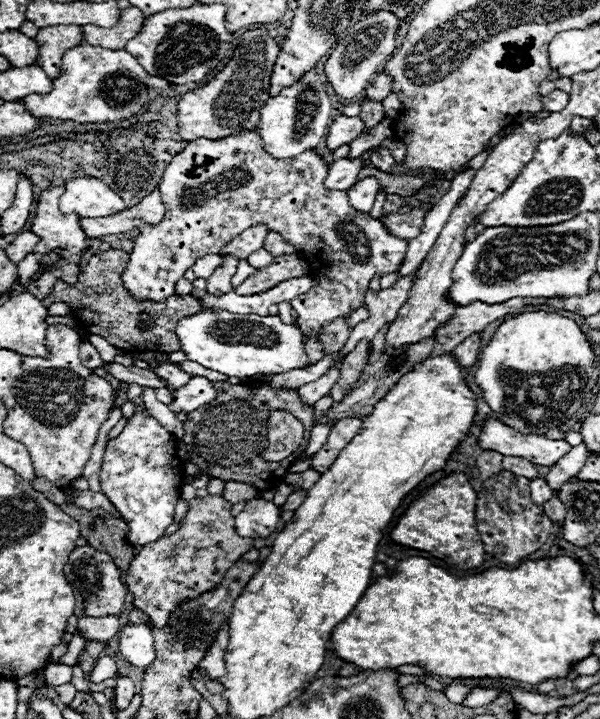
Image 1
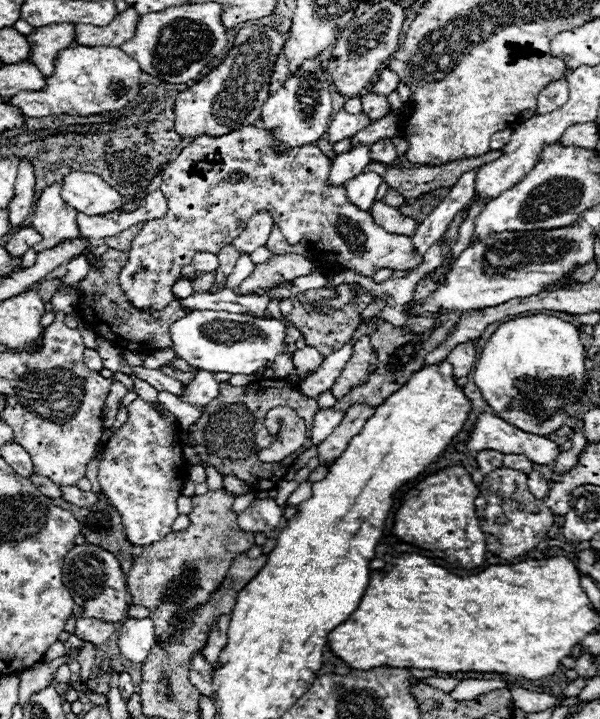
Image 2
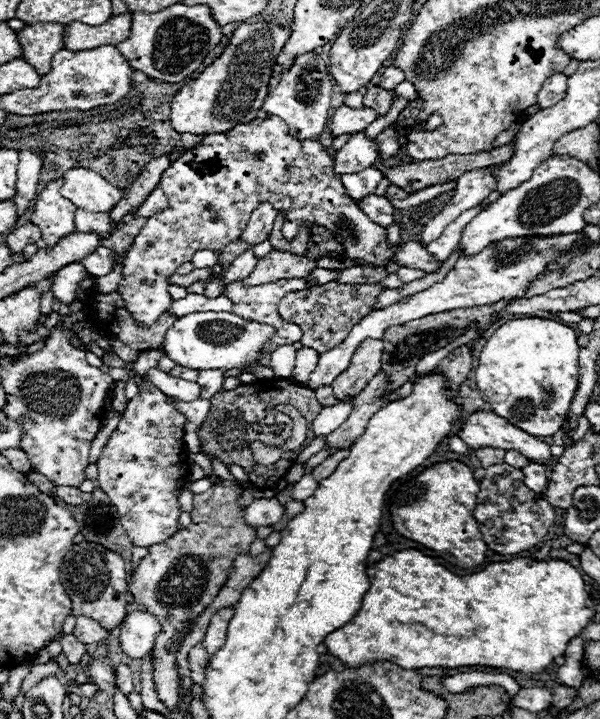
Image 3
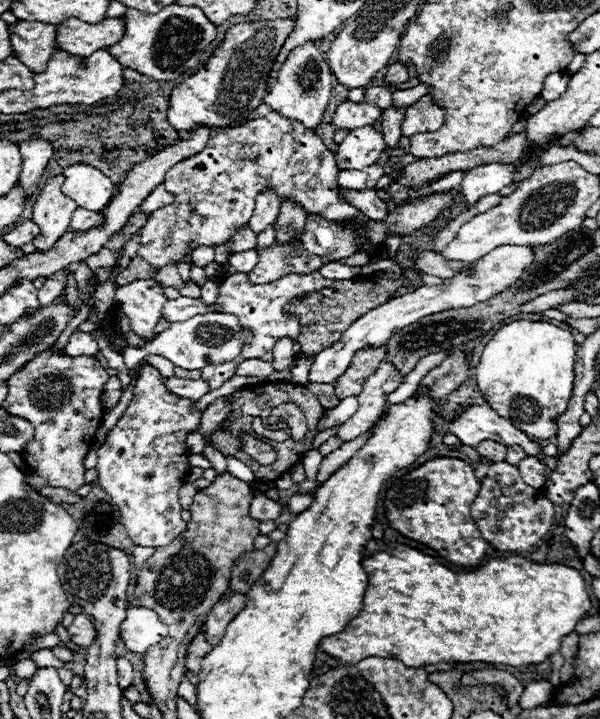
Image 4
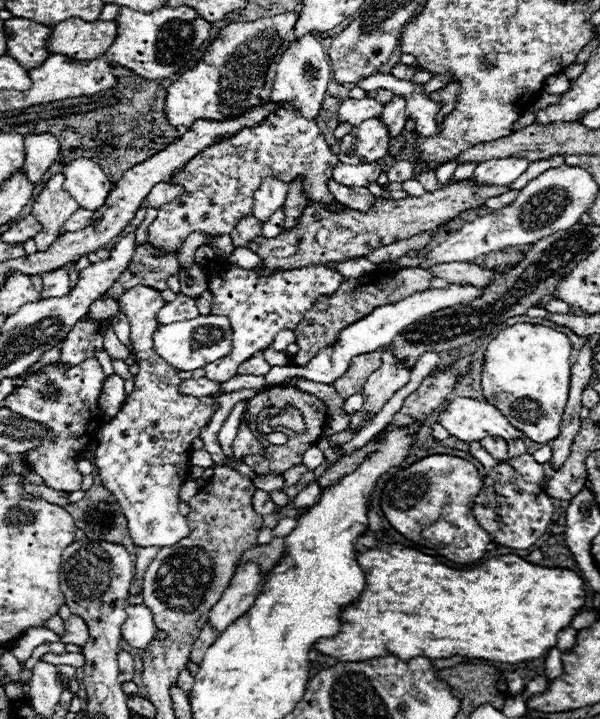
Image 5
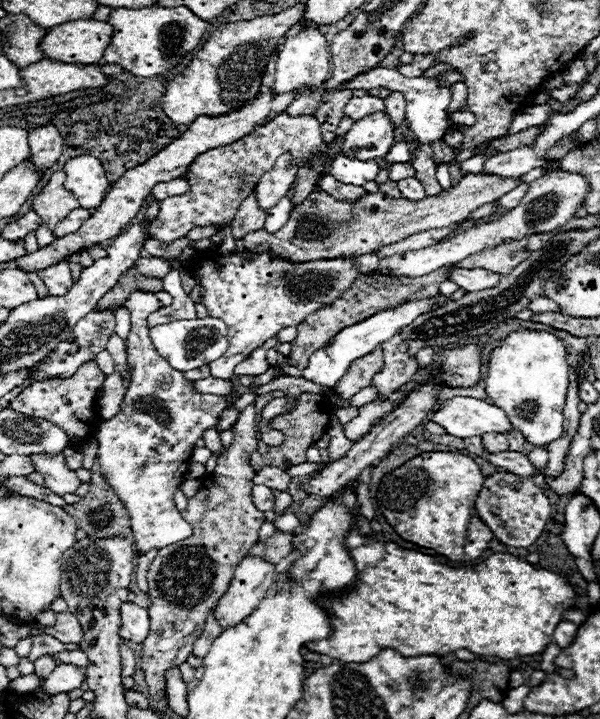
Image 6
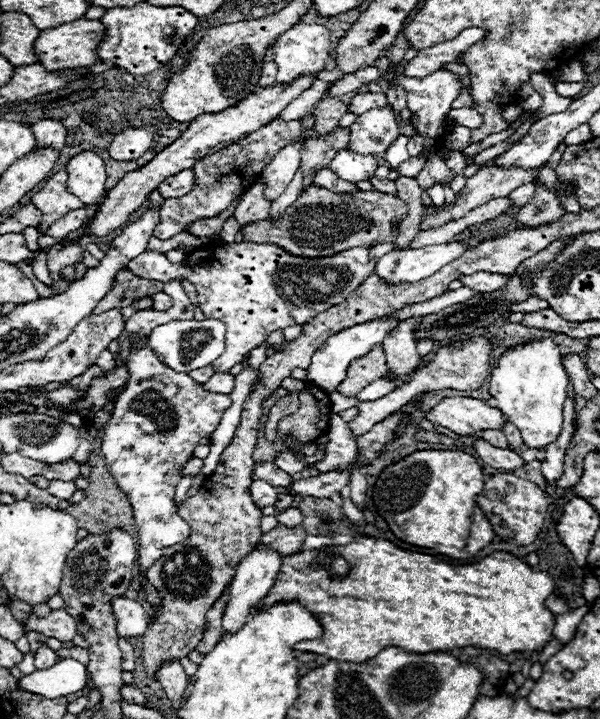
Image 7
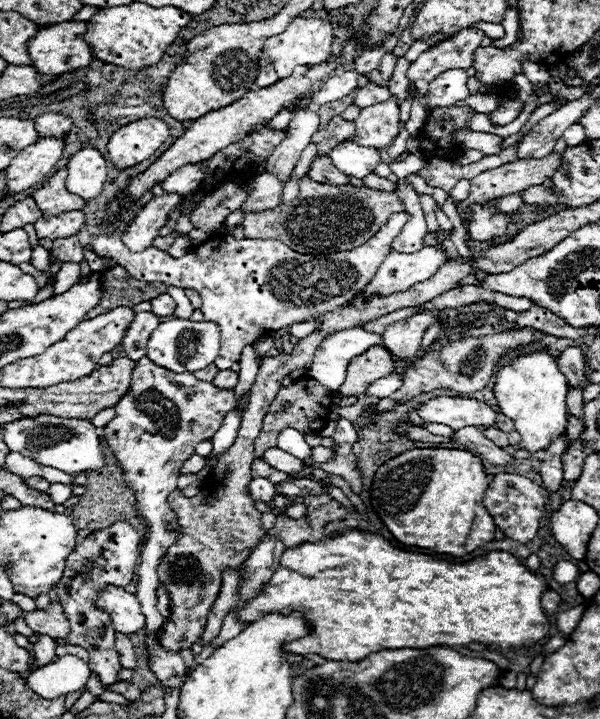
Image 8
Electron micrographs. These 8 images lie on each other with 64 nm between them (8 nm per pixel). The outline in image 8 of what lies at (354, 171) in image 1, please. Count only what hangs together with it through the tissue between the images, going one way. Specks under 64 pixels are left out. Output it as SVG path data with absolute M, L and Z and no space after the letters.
M390 98L382 104L374 104L370 108L362 108L356 118L356 142L362 146L384 148L400 134L400 104Z

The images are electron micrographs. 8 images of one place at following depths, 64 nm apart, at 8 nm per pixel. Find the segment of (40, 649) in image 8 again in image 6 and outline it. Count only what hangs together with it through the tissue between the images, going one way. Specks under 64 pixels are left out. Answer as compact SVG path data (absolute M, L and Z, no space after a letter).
M46 654L46 656L40 656L38 660L34 660L34 672L38 676L46 678L54 668L56 668L56 660L52 658L52 654Z

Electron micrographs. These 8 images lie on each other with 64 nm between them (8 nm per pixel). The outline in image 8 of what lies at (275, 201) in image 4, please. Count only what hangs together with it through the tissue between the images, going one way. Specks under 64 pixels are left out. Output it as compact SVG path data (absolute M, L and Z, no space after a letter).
M310 108L296 112L286 128L286 132L288 132L286 138L270 154L266 172L274 172L284 180L296 166L302 150L310 144L310 138L318 130L318 126L320 126L318 112L314 112Z

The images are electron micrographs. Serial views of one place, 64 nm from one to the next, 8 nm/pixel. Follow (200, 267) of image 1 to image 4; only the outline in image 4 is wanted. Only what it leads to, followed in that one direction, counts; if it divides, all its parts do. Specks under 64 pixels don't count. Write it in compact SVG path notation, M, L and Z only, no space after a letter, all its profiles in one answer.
M202 246L202 248L196 248L194 252L192 252L192 264L194 266L206 266L206 264L210 264L210 262L214 262L214 248L210 248L210 246Z

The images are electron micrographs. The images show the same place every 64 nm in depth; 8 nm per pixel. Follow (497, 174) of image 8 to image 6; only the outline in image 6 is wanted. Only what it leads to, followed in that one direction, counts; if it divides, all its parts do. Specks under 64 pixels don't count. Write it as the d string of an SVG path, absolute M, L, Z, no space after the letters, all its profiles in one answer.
M466 174L462 182L440 196L426 196L424 200L410 202L402 198L390 198L382 192L366 194L356 202L342 202L326 194L324 190L314 190L302 204L296 204L290 210L288 222L278 232L250 232L244 236L244 246L254 252L270 250L276 256L288 258L292 262L310 262L310 260L330 260L340 256L360 256L368 254L380 246L394 244L416 232L444 228L454 222L466 220L466 216L492 200L502 198L520 184L520 178L500 178L490 174Z

